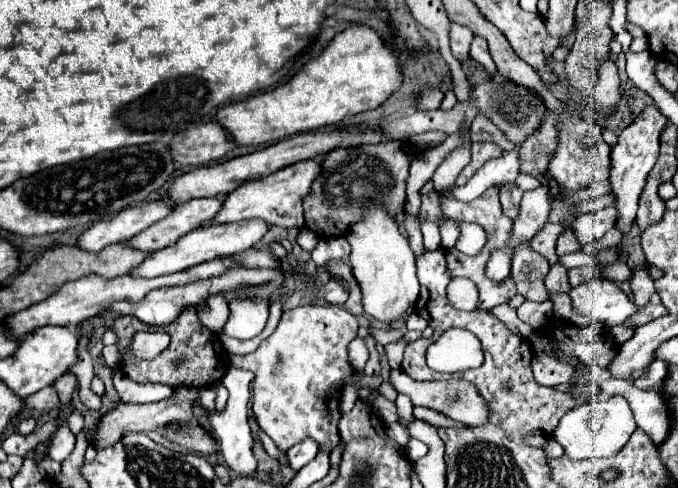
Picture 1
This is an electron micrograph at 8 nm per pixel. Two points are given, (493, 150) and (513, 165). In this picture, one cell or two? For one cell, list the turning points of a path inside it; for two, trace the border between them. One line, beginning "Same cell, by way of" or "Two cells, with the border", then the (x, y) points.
Two cells, with the border (457, 186), (466, 185), (490, 159), (500, 157), (500, 155), (503, 155), (503, 152)

